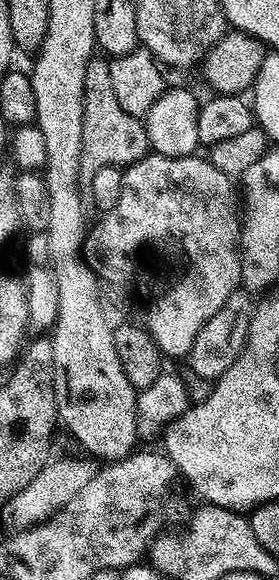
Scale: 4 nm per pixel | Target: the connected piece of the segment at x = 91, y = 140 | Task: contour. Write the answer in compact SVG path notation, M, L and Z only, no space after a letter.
M94 58L87 66L87 74L83 74L83 158L81 159L81 199L91 201L91 178L103 166L126 169L130 164L143 158L150 151L149 139L144 123L138 117L127 114L123 105L119 103L119 97L115 95L115 86L111 83L111 70L109 60L105 58Z

